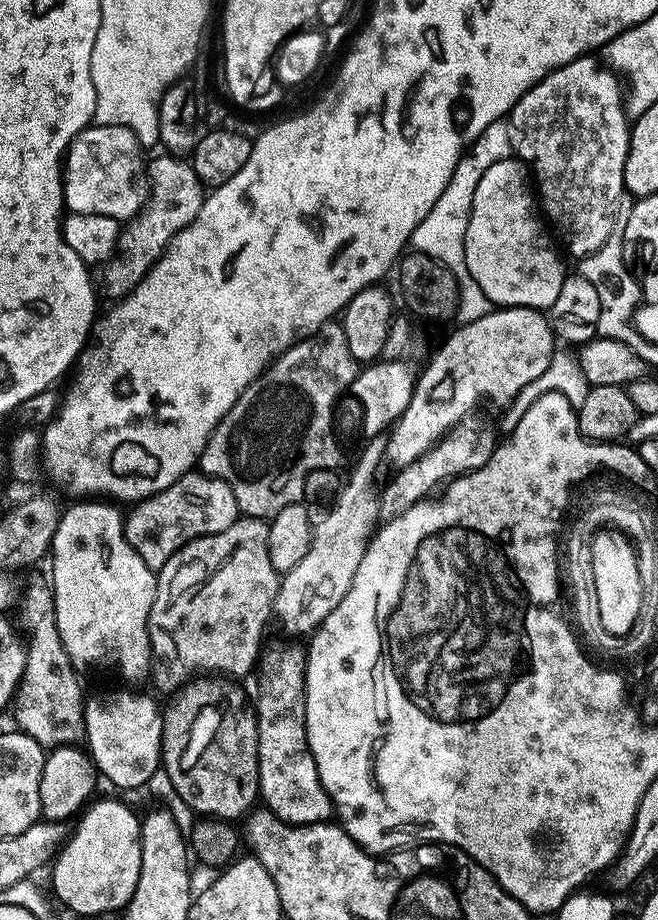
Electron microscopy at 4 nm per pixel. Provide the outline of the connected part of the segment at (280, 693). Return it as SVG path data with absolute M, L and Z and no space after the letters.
M276 644L273 648L265 647L258 660L258 673L260 672L260 693L254 696L254 707L256 709L256 725L258 726L258 774L260 775L260 796L263 803L280 820L288 824L323 824L333 815L334 805L332 799L326 794L322 782L318 778L318 766L312 757L312 751L308 745L308 731L306 730L306 714L304 713L304 665L306 663L306 652L303 647L296 644Z

